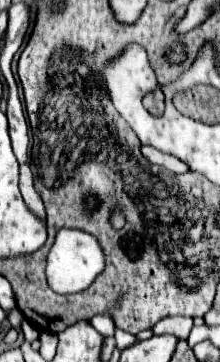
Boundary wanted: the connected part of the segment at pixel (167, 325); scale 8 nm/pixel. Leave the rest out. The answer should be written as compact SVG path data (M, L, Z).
M168 316L168 318L162 318L158 324L154 324L150 330L152 334L174 334L178 338L188 338L190 328L192 328L192 318Z

